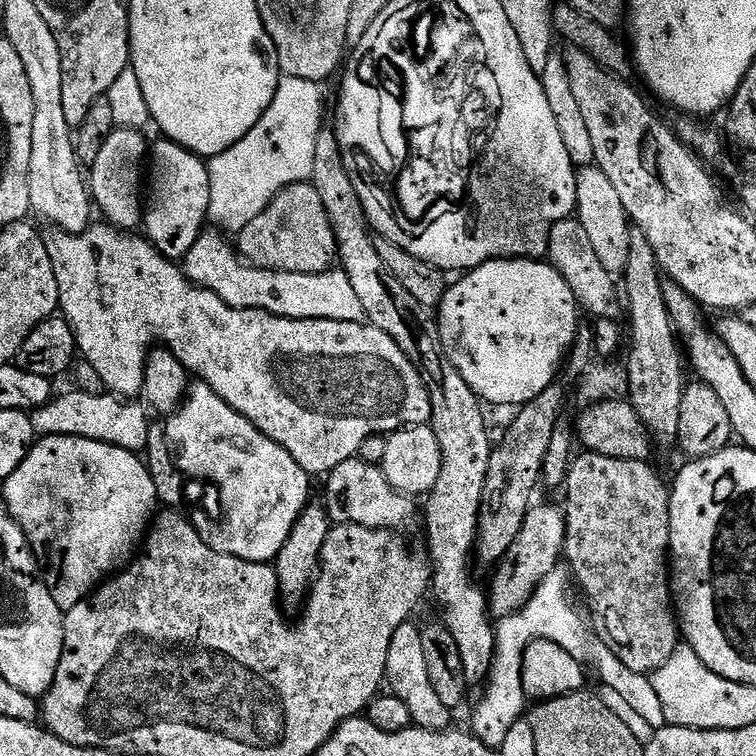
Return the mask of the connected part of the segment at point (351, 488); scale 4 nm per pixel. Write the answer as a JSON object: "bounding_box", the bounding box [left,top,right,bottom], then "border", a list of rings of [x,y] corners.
{"bounding_box":[327,458,417,530],"border":[[[359,458],[342,462],[333,472],[327,473],[329,521],[336,524],[357,524],[367,528],[387,528],[401,530],[416,516],[417,501],[403,496],[390,486],[383,467],[368,464]]]}

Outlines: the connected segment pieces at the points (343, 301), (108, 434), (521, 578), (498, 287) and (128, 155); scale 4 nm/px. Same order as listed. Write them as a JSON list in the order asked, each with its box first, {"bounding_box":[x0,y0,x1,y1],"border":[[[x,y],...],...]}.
[{"bounding_box":[182,230,365,322],"border":[[[216,230],[201,232],[198,242],[194,242],[194,246],[188,251],[188,255],[184,257],[182,267],[184,273],[195,284],[201,284],[203,288],[208,288],[214,294],[218,294],[230,306],[257,308],[263,312],[268,312],[271,316],[285,316],[291,320],[361,322],[365,319],[362,301],[358,299],[358,293],[354,290],[354,286],[350,286],[350,278],[346,278],[343,270],[329,270],[318,274],[298,274],[297,272],[275,272],[272,268],[258,268],[241,259],[234,251],[233,245],[231,248],[223,238],[225,239]]]},{"bounding_box":[31,390,150,453],"border":[[[79,390],[71,391],[65,396],[57,395],[31,413],[32,430],[37,437],[81,436],[87,440],[101,440],[135,453],[144,449],[148,441],[150,416],[143,403],[125,402],[111,394],[95,396]]]},{"bounding_box":[487,504,568,618],"border":[[[540,504],[528,509],[526,522],[514,538],[514,546],[495,565],[492,576],[492,588],[487,589],[488,607],[496,618],[503,618],[517,612],[532,597],[532,591],[540,585],[562,560],[564,539],[568,525],[565,513],[552,504]]]},{"bounding_box":[438,260,570,406],"border":[[[491,260],[482,266],[471,269],[459,277],[460,280],[449,287],[447,294],[442,298],[438,305],[438,323],[440,326],[440,341],[444,347],[444,354],[448,358],[448,363],[453,364],[466,378],[466,382],[480,397],[485,405],[491,404],[516,404],[523,406],[538,398],[542,390],[546,390],[557,379],[556,371],[561,371],[566,357],[570,352],[570,332],[568,336],[568,304],[570,305],[570,293],[566,278],[558,274],[558,270],[553,268],[551,263],[541,262],[540,260]]]},{"bounding_box":[90,128,150,230],"border":[[[116,128],[104,142],[98,156],[90,161],[90,195],[105,221],[121,230],[136,230],[142,224],[142,169],[150,152],[149,141],[144,141],[145,133],[138,128]]]}]

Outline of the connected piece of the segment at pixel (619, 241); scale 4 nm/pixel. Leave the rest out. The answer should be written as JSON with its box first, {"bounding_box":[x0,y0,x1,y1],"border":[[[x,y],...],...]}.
{"bounding_box":[576,165,632,276],"border":[[[595,165],[581,167],[576,176],[576,216],[580,219],[582,226],[593,243],[594,252],[602,261],[602,266],[613,276],[621,275],[630,258],[630,234],[632,226],[625,214],[622,200],[601,168]]]}

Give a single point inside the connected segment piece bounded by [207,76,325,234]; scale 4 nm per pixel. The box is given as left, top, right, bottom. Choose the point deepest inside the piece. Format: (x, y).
(279, 151)

